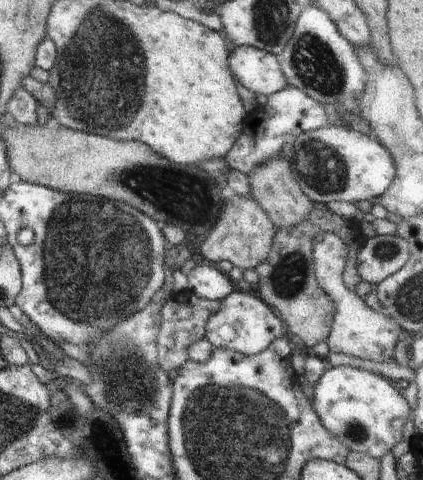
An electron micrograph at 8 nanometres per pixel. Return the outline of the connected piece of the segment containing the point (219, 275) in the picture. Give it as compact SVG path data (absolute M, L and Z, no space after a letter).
M196 265L188 275L188 290L204 299L222 301L233 292L231 281L215 265Z

